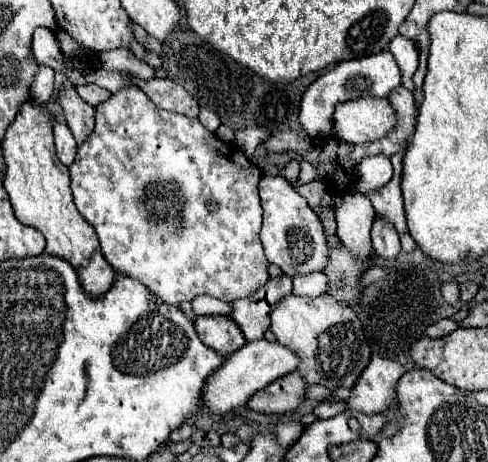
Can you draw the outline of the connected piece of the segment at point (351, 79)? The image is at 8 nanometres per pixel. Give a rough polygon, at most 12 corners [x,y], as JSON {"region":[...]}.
{"region":[[390,51],[342,61],[306,89],[300,125],[332,135],[338,103],[400,85]]}

